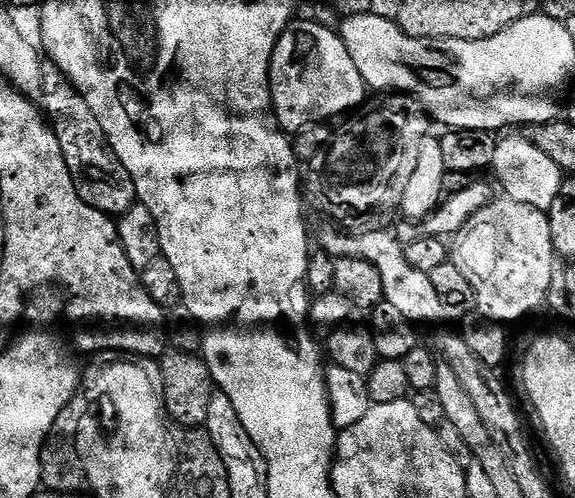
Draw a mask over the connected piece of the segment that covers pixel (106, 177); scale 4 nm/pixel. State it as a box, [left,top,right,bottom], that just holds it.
[41,60,136,216]

